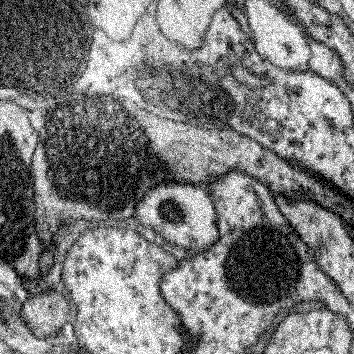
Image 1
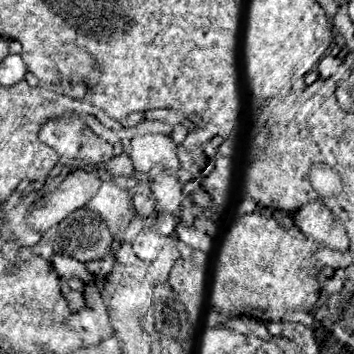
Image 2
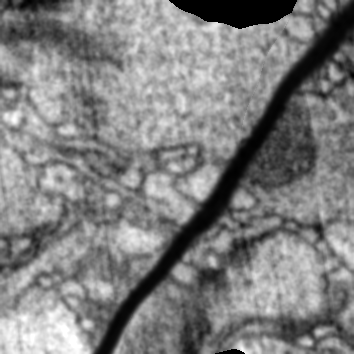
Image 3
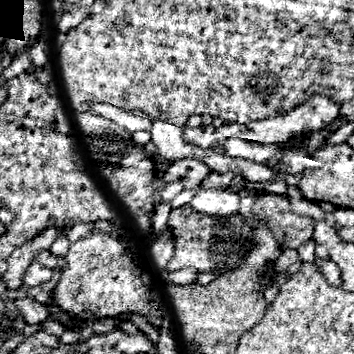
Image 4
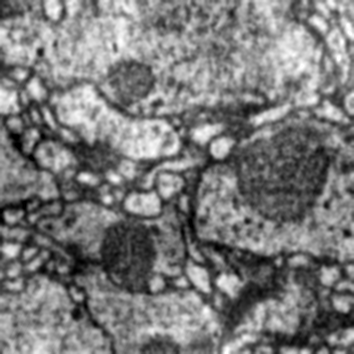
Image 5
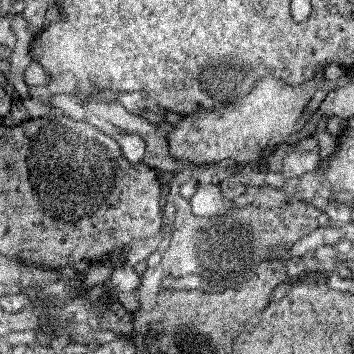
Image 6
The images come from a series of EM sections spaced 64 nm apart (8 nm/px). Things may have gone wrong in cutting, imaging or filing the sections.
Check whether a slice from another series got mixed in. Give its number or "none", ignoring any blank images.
1

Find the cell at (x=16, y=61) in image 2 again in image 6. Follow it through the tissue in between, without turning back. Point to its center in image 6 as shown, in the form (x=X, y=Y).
(x=345, y=102)

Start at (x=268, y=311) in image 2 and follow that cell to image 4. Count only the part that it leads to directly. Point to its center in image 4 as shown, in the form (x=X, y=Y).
(x=98, y=280)

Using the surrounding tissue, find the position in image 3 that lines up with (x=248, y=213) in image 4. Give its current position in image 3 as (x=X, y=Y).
(x=115, y=243)

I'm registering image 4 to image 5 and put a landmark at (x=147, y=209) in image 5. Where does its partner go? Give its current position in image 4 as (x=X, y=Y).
(x=206, y=203)

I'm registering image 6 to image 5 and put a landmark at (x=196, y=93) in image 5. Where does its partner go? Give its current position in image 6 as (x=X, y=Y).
(x=157, y=93)

